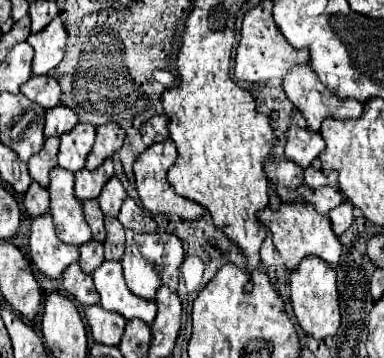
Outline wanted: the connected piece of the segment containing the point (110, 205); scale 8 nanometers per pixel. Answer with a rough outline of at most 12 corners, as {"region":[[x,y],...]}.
{"region":[[114,176],[102,188],[98,202],[106,216],[118,216],[126,194]]}

